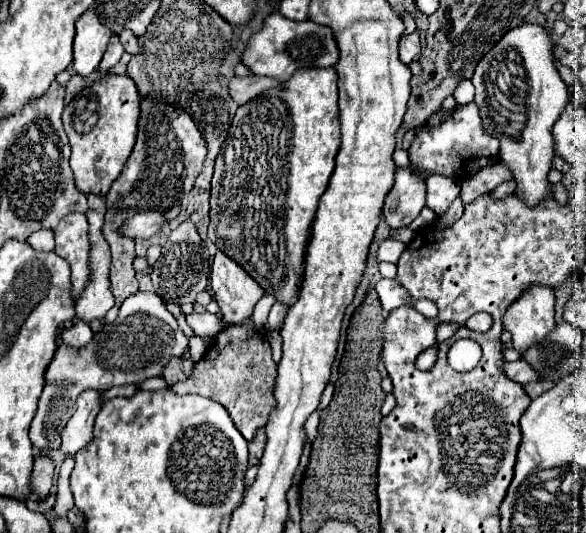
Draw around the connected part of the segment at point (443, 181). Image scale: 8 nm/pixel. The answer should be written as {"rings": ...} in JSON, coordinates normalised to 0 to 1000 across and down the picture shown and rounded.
{"rings":[[[747,326],[727,334],[727,386],[744,405],[758,402],[782,364],[785,364],[785,341],[778,334],[761,334]]]}

